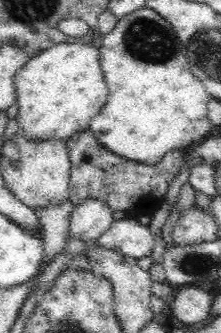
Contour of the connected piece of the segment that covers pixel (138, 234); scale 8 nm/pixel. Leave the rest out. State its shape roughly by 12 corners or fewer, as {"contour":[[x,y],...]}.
{"contour":[[129,214],[97,243],[138,261],[152,255],[148,221]]}

